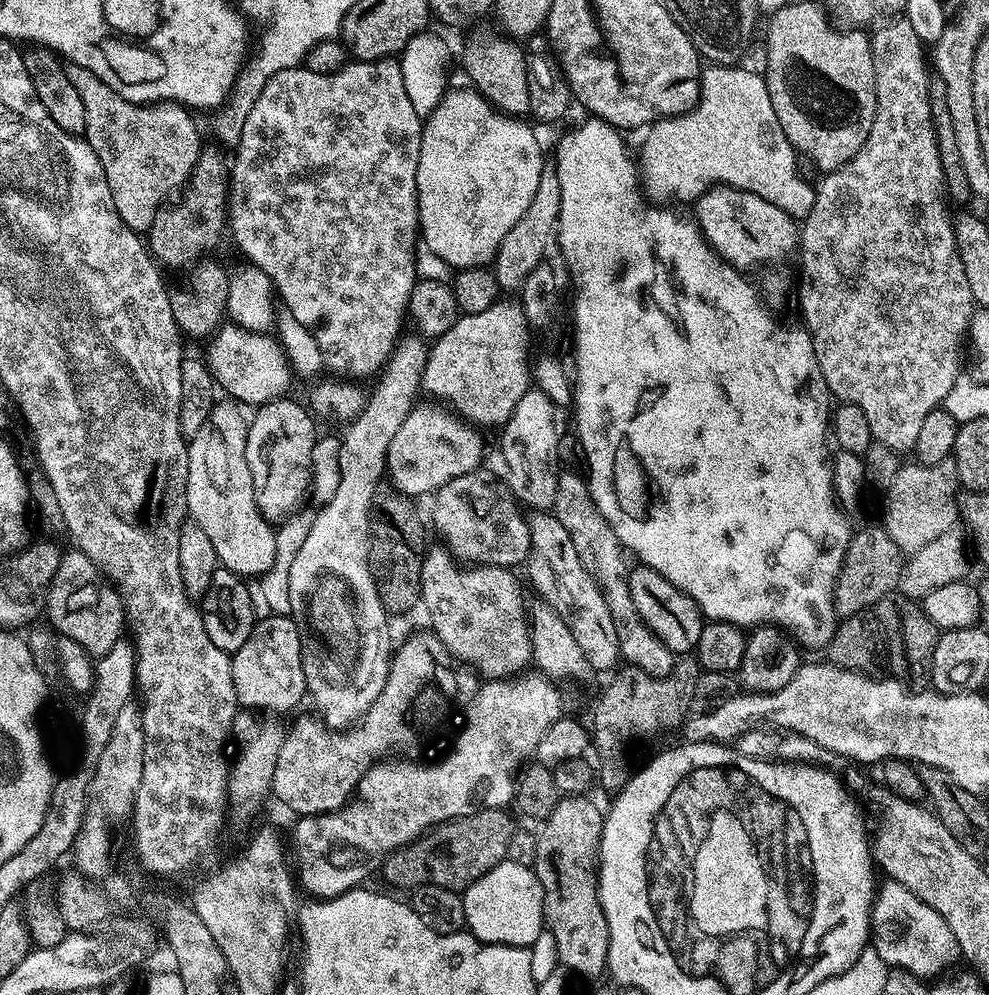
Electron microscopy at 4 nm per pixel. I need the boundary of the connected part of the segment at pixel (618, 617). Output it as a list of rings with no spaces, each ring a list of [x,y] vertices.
[[[561,471],[557,478],[557,494],[551,511],[566,526],[570,538],[574,542],[574,550],[578,550],[578,558],[582,566],[586,566],[589,574],[596,579],[602,598],[606,598],[606,607],[610,609],[610,618],[614,618],[614,626],[618,630],[618,646],[623,663],[641,668],[651,676],[668,676],[676,667],[678,660],[668,647],[642,622],[638,610],[634,610],[634,598],[630,598],[628,574],[630,564],[624,561],[625,549],[616,536],[616,531],[609,526],[606,518],[592,501],[588,492],[588,482],[583,475],[576,472]]]

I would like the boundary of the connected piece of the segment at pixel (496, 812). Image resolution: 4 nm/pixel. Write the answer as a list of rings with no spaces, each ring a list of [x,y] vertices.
[[[483,808],[469,816],[438,824],[425,832],[419,840],[412,841],[403,851],[387,857],[382,864],[382,873],[392,884],[433,884],[451,892],[463,893],[464,889],[482,878],[487,871],[509,859],[508,847],[516,832],[513,813],[509,812],[504,808]]]

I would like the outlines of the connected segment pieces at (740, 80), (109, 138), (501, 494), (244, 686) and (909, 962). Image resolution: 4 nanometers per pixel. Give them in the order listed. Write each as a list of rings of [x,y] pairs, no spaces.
[[[712,64],[705,67],[700,74],[700,97],[696,105],[680,115],[668,116],[665,120],[657,120],[647,129],[648,137],[644,140],[644,149],[638,155],[638,176],[642,181],[642,192],[649,201],[689,200],[695,202],[708,189],[722,184],[732,188],[741,188],[747,192],[758,194],[758,198],[766,198],[766,202],[774,202],[778,210],[782,210],[793,220],[803,221],[805,216],[814,210],[815,187],[800,177],[800,168],[796,165],[798,153],[786,138],[782,126],[778,122],[778,114],[774,114],[774,106],[770,102],[770,90],[767,79],[748,68]]]
[[[68,64],[67,70],[70,82],[74,82],[74,87],[88,111],[86,139],[98,162],[102,162],[110,194],[114,198],[114,206],[126,226],[130,226],[135,232],[147,233],[148,227],[154,222],[156,211],[169,199],[167,196],[172,191],[175,193],[187,181],[200,157],[202,143],[200,144],[200,132],[192,121],[193,113],[179,102],[135,104],[122,98],[122,94],[118,94],[110,86],[106,86],[106,82],[102,82],[98,74],[86,70],[86,66]]]
[[[484,466],[475,468],[436,489],[432,524],[444,539],[443,547],[457,561],[468,566],[515,569],[516,564],[523,565],[527,561],[532,550],[528,522],[523,515],[520,517],[512,489],[501,477],[499,480],[486,469]]]
[[[273,614],[266,617],[265,620],[257,620],[252,628],[250,638],[246,638],[246,642],[242,642],[240,649],[231,653],[230,659],[237,705],[248,710],[269,710],[271,713],[281,714],[280,712],[290,711],[300,699],[305,699],[299,634],[290,615]]]
[[[885,881],[873,899],[870,942],[890,968],[902,968],[921,978],[936,975],[939,977],[941,975],[939,972],[943,968],[948,968],[955,960],[961,959],[958,938],[954,938],[954,933],[950,931],[950,926],[946,926],[942,914],[938,914],[938,910],[930,910],[926,902],[919,900],[916,895],[911,894],[910,890],[906,890],[896,881]]]

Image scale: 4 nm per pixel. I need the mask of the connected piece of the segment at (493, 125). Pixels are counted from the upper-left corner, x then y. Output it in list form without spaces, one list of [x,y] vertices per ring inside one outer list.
[[[468,86],[456,89],[453,87],[448,90],[438,102],[435,110],[429,113],[423,121],[418,174],[416,175],[416,201],[420,219],[418,232],[422,237],[423,247],[425,244],[442,263],[449,264],[450,267],[456,268],[455,270],[484,268],[491,265],[496,259],[496,251],[502,238],[506,238],[506,234],[510,234],[510,230],[514,230],[514,222],[518,222],[518,218],[522,218],[522,214],[526,214],[526,206],[530,206],[530,202],[534,198],[534,190],[538,190],[538,178],[546,167],[546,160],[544,160],[543,150],[540,149],[539,138],[532,133],[531,126],[533,127],[533,125],[531,123],[523,124],[524,122],[523,119],[501,112],[499,108],[493,108],[492,103],[486,97]]]

